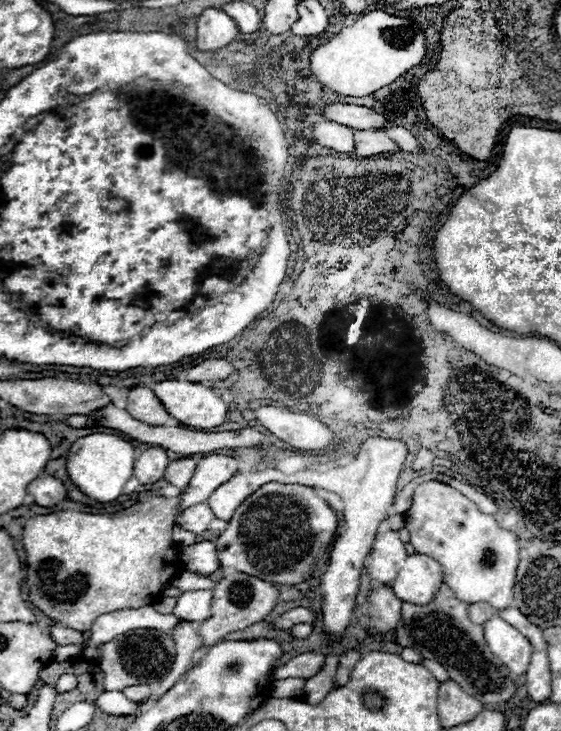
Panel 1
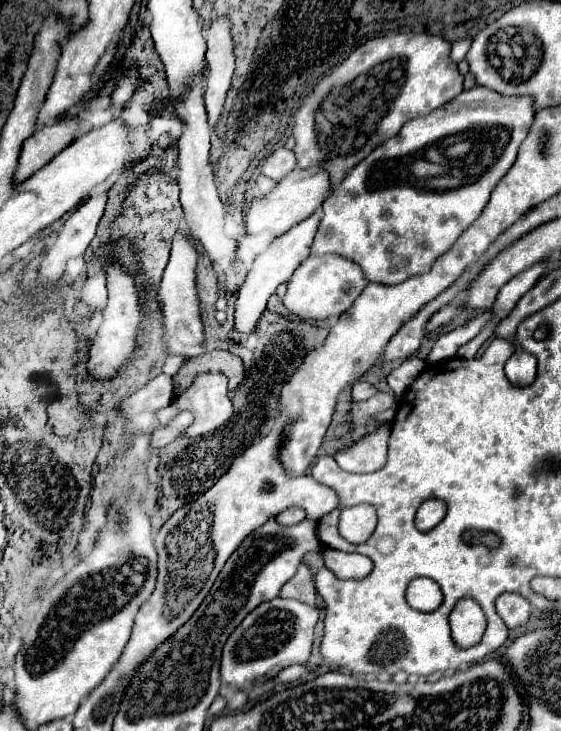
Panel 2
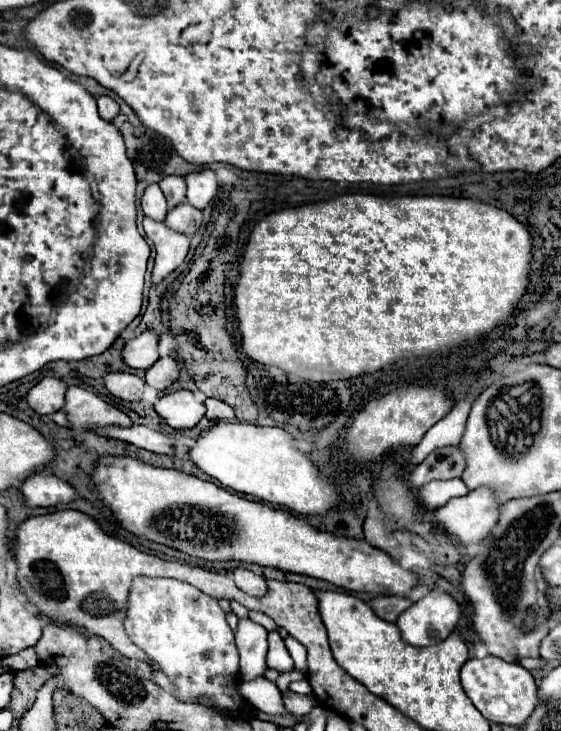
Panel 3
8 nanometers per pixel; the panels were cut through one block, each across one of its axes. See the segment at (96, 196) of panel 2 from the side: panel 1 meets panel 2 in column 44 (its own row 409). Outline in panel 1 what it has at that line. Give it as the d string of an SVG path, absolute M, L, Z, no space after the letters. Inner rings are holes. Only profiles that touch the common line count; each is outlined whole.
M260 406L254 410L254 416L276 438L300 450L324 450L332 442L330 428L308 414Z

